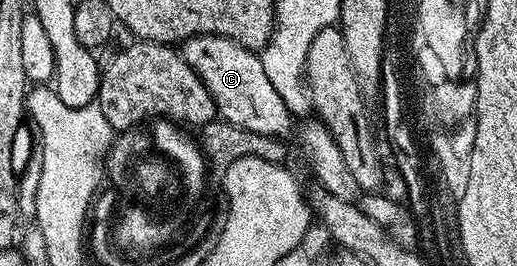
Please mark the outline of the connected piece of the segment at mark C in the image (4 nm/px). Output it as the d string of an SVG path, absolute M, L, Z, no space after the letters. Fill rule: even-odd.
M196 35L180 44L179 50L199 81L207 85L207 93L211 93L220 118L260 135L285 137L292 129L295 116L287 109L283 97L279 97L279 89L271 85L256 50L239 45L226 35Z

